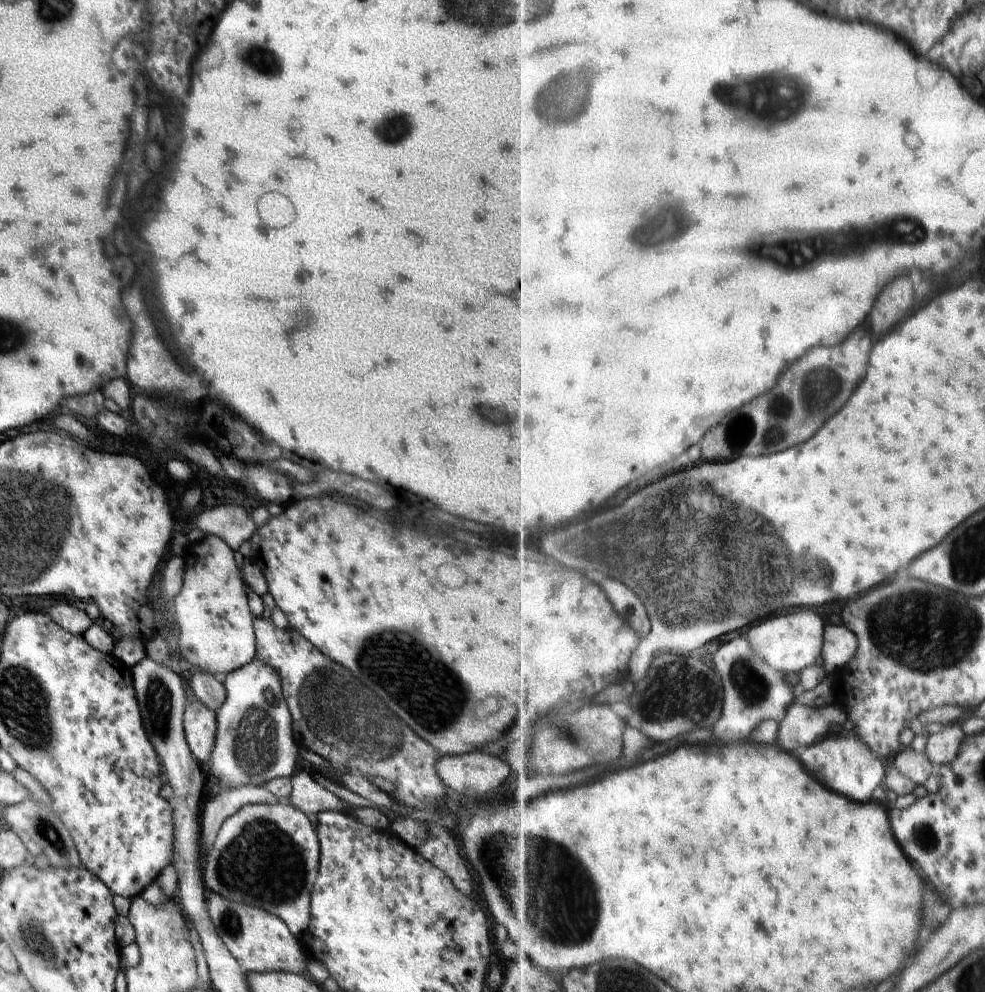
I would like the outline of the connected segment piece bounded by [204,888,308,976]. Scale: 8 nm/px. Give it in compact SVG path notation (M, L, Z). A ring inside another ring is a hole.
M204 890L208 916L214 922L216 934L220 936L222 944L234 956L246 974L252 972L280 972L307 975L307 958L301 949L299 940L288 926L277 916L248 904L230 902L218 896L214 890Z

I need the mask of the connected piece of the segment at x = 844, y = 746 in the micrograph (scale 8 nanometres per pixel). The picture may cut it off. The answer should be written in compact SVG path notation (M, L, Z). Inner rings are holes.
M830 735L812 746L803 748L800 757L806 762L806 766L810 766L812 774L818 774L818 778L822 778L822 782L832 780L834 790L844 792L846 796L860 802L870 800L888 774L887 766L872 754L869 744L855 737L835 738Z

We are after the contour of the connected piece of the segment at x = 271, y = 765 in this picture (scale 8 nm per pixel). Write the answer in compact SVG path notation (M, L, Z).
M254 656L246 666L228 673L222 684L226 689L226 702L215 712L217 733L208 762L212 776L222 780L227 788L232 788L232 786L259 786L272 779L286 778L294 774L300 747L292 738L291 714L284 700L282 682L276 670Z

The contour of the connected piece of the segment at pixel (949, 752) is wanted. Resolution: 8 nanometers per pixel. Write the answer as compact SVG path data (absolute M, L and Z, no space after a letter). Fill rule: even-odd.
M948 724L943 732L931 734L928 737L926 754L930 756L936 768L944 764L952 764L960 756L962 743L966 737L962 724Z

